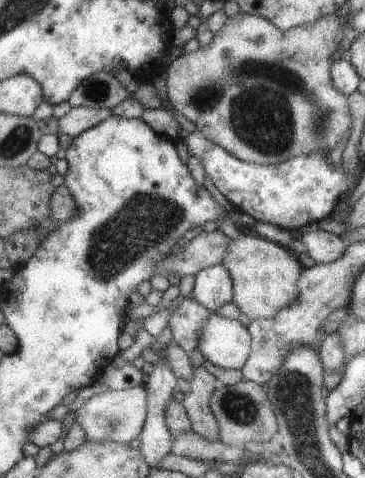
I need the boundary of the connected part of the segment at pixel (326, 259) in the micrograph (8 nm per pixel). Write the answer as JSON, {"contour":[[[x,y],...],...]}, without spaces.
{"contour":[[[318,229],[305,233],[301,239],[307,248],[306,259],[310,263],[332,263],[340,259],[348,244],[339,236]]]}

